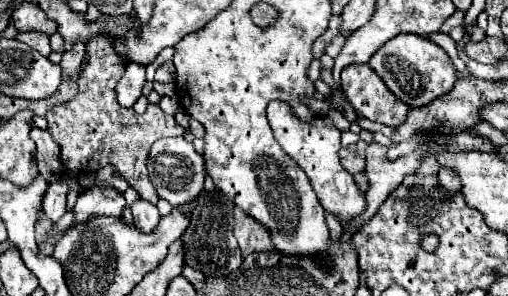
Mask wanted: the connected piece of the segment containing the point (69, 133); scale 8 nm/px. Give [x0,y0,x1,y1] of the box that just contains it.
[47,35,185,203]

